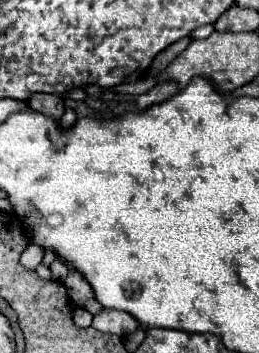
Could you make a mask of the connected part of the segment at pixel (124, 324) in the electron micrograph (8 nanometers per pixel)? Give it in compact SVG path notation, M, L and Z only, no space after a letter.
M101 309L95 317L93 317L93 327L101 333L113 333L113 335L125 335L125 333L133 333L135 329L139 329L137 319L133 319L133 315L125 313L125 311L117 311L117 309Z

